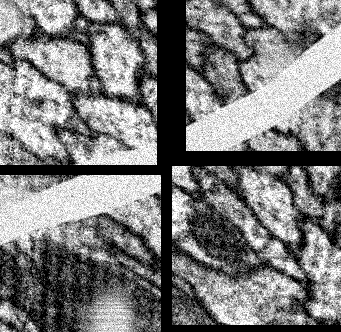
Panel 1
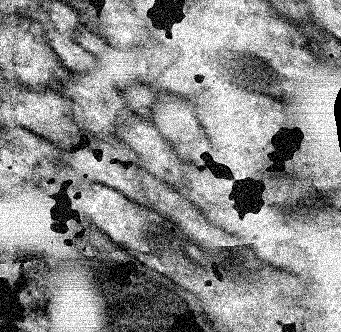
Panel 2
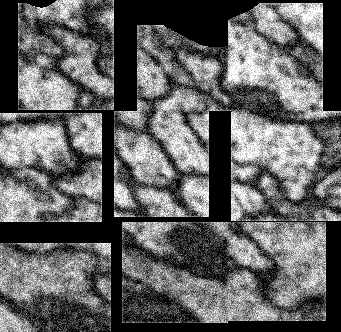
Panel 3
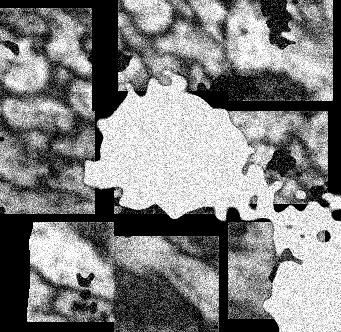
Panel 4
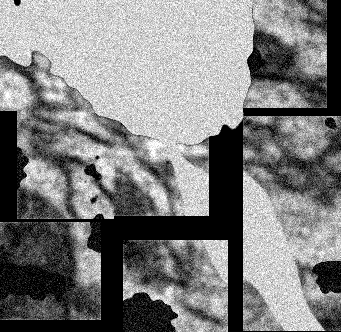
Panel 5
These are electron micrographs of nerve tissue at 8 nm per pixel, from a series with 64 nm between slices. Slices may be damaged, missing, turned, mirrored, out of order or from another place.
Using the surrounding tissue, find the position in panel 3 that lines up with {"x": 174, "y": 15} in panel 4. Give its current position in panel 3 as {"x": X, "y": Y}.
{"x": 161, "y": 73}

